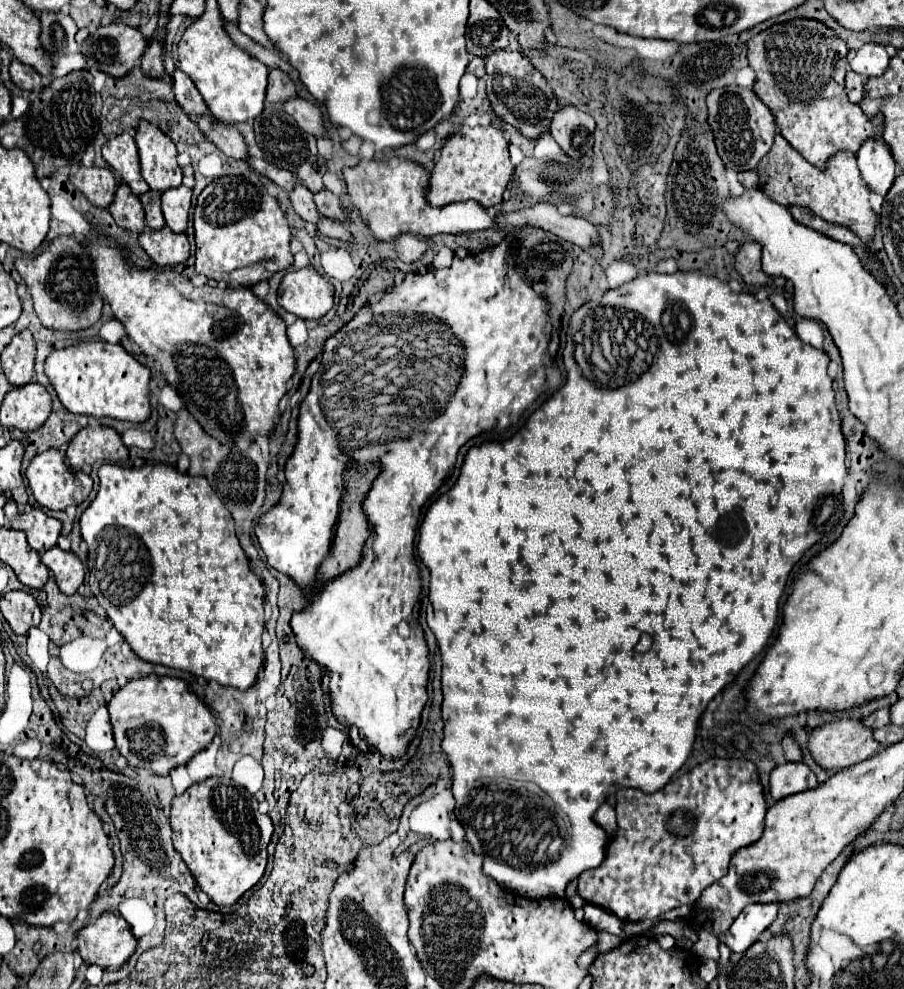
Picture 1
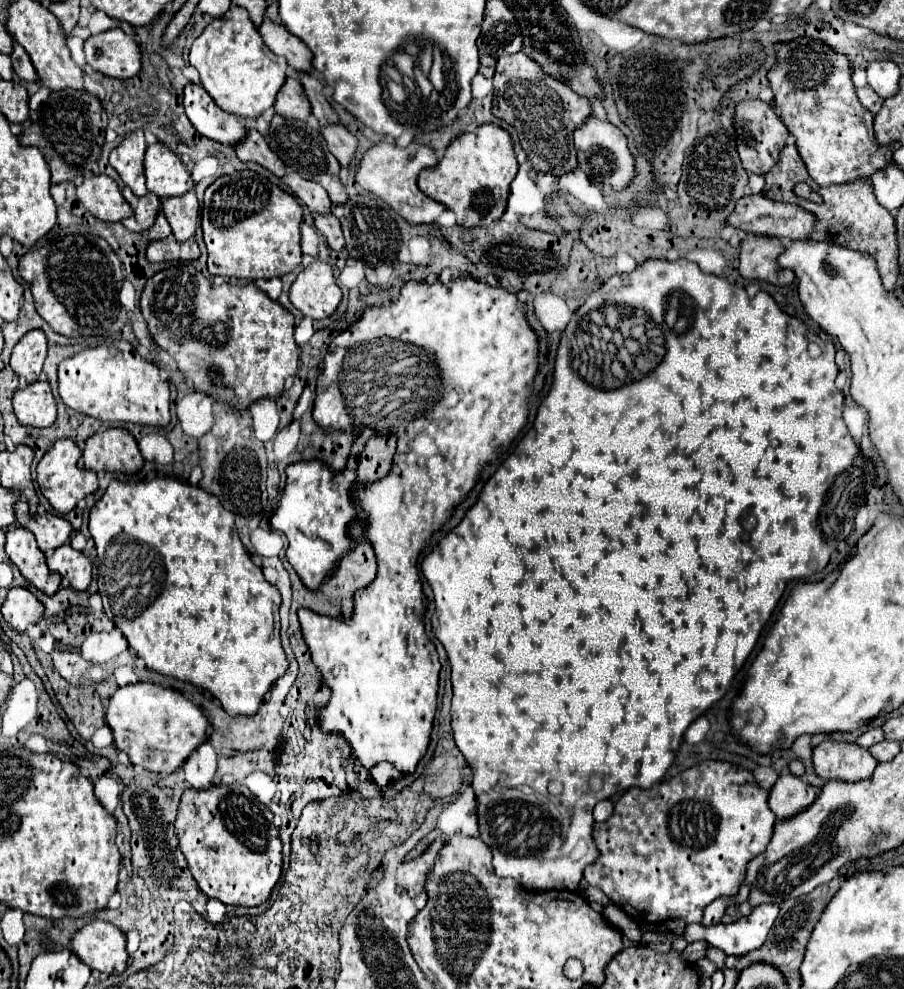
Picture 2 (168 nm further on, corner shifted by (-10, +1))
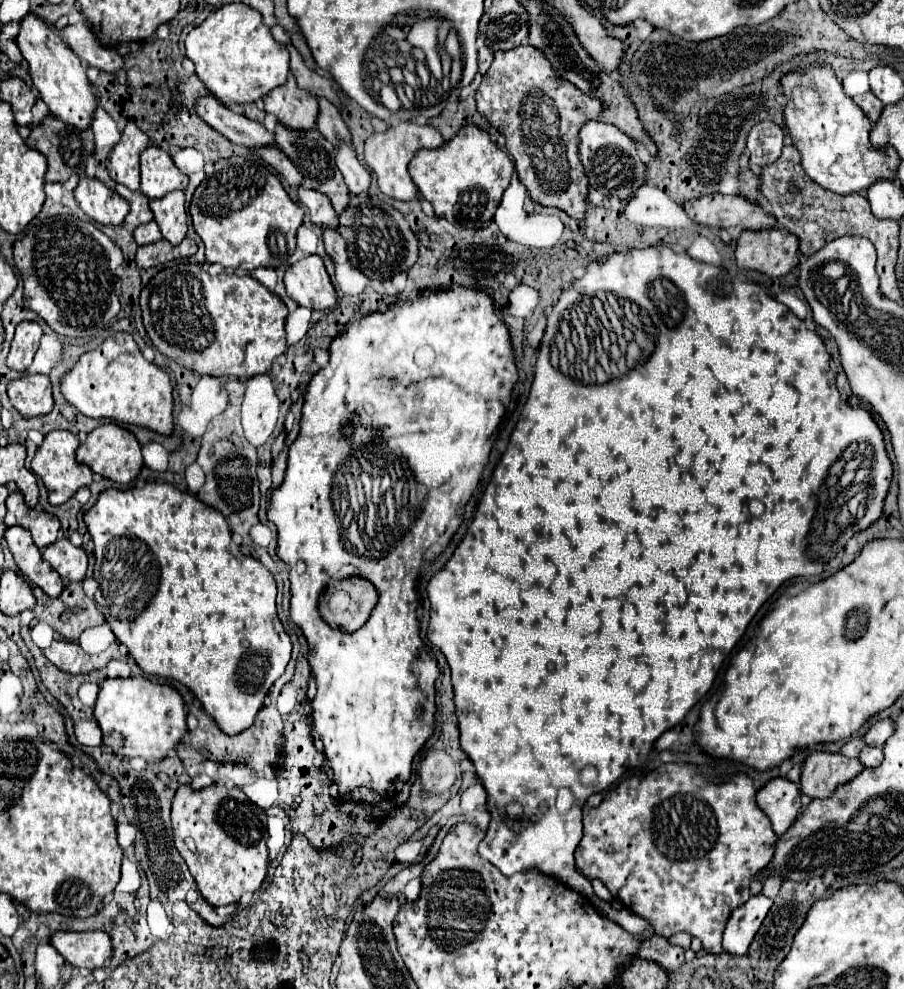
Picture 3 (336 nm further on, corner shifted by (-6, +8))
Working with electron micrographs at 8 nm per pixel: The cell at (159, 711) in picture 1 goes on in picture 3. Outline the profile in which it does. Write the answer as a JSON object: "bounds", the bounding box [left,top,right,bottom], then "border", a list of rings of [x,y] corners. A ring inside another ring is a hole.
{"bounds":[94,677,188,761],"border":[[[144,677],[106,679],[100,685],[94,715],[102,729],[102,743],[122,757],[142,757],[156,761],[176,749],[188,733],[186,711],[180,693],[168,685],[154,685]]]}

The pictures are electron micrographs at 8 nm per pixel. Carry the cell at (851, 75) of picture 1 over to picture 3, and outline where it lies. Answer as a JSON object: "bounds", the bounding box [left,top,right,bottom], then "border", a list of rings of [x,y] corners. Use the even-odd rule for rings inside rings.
{"bounds":[854,93,882,123],"border":[[[862,93],[862,95],[856,95],[854,97],[854,103],[858,105],[858,107],[862,107],[862,111],[866,113],[866,117],[874,123],[878,117],[880,117],[880,111],[882,111],[882,103],[880,103],[880,99],[876,99],[876,95],[874,93]]]}

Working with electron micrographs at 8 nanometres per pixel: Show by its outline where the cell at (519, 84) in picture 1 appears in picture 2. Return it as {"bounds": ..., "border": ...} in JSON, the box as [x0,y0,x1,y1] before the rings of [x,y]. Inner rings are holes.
{"bounds":[492,52,592,176],"border":[[[524,52],[498,58],[496,74],[492,80],[492,114],[508,122],[518,132],[520,146],[524,148],[532,168],[536,172],[546,172],[554,176],[576,170],[578,160],[572,132],[592,116],[590,102],[586,98],[580,98],[574,90],[570,90],[570,86],[564,86],[562,82],[556,82],[552,76],[544,74],[544,70],[540,70],[540,66]]]}

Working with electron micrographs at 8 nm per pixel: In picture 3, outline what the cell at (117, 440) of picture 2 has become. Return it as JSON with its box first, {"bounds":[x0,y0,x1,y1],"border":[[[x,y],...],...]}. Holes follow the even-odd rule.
{"bounds":[76,423,144,483],"border":[[[104,423],[104,425],[96,427],[92,433],[88,433],[88,439],[76,451],[76,459],[80,463],[88,465],[94,473],[108,477],[112,481],[118,481],[118,483],[132,481],[144,465],[142,453],[140,453],[140,443],[128,429],[124,429],[116,423]]]}

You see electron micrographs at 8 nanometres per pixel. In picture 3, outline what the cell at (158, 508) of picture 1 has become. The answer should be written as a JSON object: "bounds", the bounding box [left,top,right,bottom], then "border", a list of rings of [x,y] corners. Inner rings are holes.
{"bounds":[84,483,292,735],"border":[[[146,483],[142,489],[104,489],[98,497],[98,501],[84,513],[84,523],[88,527],[88,533],[92,535],[94,541],[94,579],[98,583],[98,591],[94,593],[94,601],[98,605],[104,605],[104,617],[106,623],[110,625],[110,629],[114,631],[114,635],[120,639],[120,643],[124,643],[130,651],[130,655],[136,659],[136,663],[140,665],[140,669],[148,675],[160,675],[160,677],[168,677],[168,679],[176,679],[180,683],[184,683],[186,687],[190,687],[194,691],[194,695],[202,701],[202,707],[206,709],[206,713],[216,719],[218,727],[228,733],[228,735],[236,735],[240,731],[244,731],[246,727],[250,727],[254,723],[254,717],[258,713],[258,709],[262,707],[262,701],[268,693],[268,689],[272,687],[272,683],[284,673],[288,661],[290,661],[290,651],[292,651],[292,643],[290,637],[286,635],[278,615],[276,615],[276,583],[272,573],[256,559],[246,557],[240,547],[236,547],[232,543],[230,537],[230,527],[224,521],[224,515],[220,515],[220,511],[216,511],[214,507],[208,507],[206,503],[200,503],[200,499],[188,491],[180,491],[170,483]]]}

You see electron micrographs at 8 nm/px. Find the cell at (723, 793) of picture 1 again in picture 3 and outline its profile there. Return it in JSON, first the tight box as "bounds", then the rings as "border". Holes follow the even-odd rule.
{"bounds":[576,763,776,953],"border":[[[668,763],[662,765],[654,771],[650,771],[648,775],[632,775],[626,781],[622,781],[620,785],[608,789],[604,793],[604,801],[600,807],[584,807],[584,837],[576,849],[576,867],[588,877],[588,879],[600,879],[608,891],[612,893],[612,897],[620,899],[628,911],[632,911],[634,915],[640,915],[644,919],[648,919],[654,925],[654,931],[658,935],[664,937],[672,937],[678,931],[686,931],[694,937],[698,937],[702,941],[702,947],[710,953],[720,953],[722,951],[722,931],[726,927],[726,921],[730,917],[730,913],[744,905],[750,897],[748,885],[750,879],[768,865],[768,861],[772,859],[774,853],[774,845],[776,843],[776,833],[772,831],[772,823],[770,819],[764,815],[764,811],[760,811],[758,803],[756,803],[756,787],[752,783],[752,779],[746,773],[736,773],[732,777],[728,777],[726,781],[720,783],[712,783],[706,779],[706,775],[702,775],[698,771],[696,765],[682,765],[682,763]]]}

